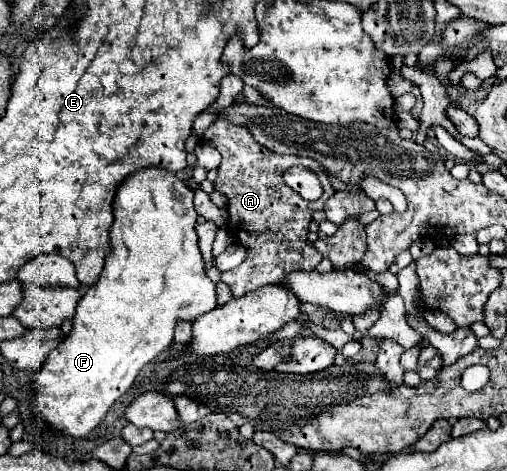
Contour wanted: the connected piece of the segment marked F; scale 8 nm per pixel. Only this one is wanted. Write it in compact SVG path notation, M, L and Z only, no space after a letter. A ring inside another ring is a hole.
M142 169L134 175L130 175L120 187L118 187L118 193L116 193L116 199L114 199L114 225L110 229L110 245L112 245L112 251L108 253L106 257L106 267L98 279L96 285L88 287L88 291L84 293L84 297L80 299L78 307L76 307L76 315L74 315L74 325L72 325L72 331L70 335L50 353L50 359L46 361L46 365L42 367L40 375L38 375L38 395L36 395L36 401L34 401L34 407L36 407L36 413L40 417L44 417L44 421L48 423L50 429L54 431L62 431L66 435L72 435L72 437L86 437L102 419L104 415L108 413L108 409L116 403L116 399L120 399L134 383L134 379L138 377L140 369L150 363L156 355L160 355L164 349L170 347L172 343L172 337L174 337L174 325L178 319L186 319L186 321L194 321L196 317L212 311L216 307L216 285L206 277L206 269L204 269L204 261L202 261L202 255L200 255L200 249L198 249L198 235L196 235L196 211L194 211L194 205L192 205L192 197L194 193L186 187L186 183L182 179L178 179L174 173L170 171L164 171L164 169Z

